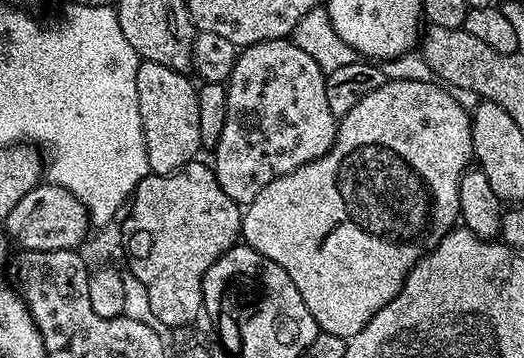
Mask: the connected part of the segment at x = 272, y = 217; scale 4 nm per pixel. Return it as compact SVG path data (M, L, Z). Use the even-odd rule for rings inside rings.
M387 80L377 90L373 90L373 94L365 94L365 98L361 98L361 102L357 102L357 106L349 110L349 114L341 117L335 129L333 146L324 156L269 182L269 186L265 186L265 190L261 190L261 194L257 194L257 198L253 198L253 202L242 209L242 243L265 254L265 258L277 262L277 266L281 266L281 270L285 270L285 274L293 278L293 286L297 286L297 294L301 294L305 306L309 306L309 314L313 314L320 332L337 334L344 338L356 336L371 321L373 314L377 314L377 310L393 302L413 265L432 248L437 247L443 235L456 227L460 219L459 179L468 171L470 164L467 163L472 163L472 160L471 117L468 109L459 105L446 87L435 82Z

